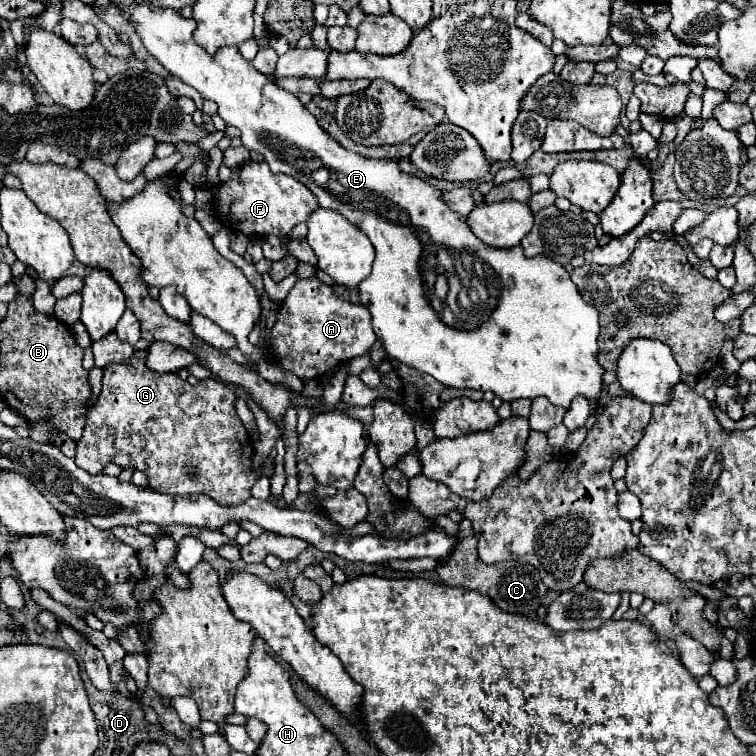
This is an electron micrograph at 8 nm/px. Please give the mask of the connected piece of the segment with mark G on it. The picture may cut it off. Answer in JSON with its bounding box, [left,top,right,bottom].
[75,349,257,505]

